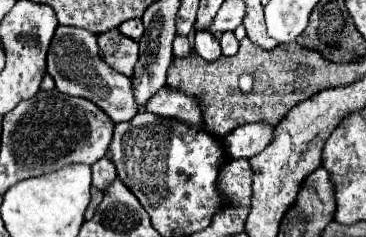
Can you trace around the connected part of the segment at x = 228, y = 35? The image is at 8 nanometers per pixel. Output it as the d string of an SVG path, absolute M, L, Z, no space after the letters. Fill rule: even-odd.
M224 32L224 34L220 36L220 46L222 46L222 54L224 54L224 56L234 56L234 54L238 52L240 42L236 40L234 32Z

